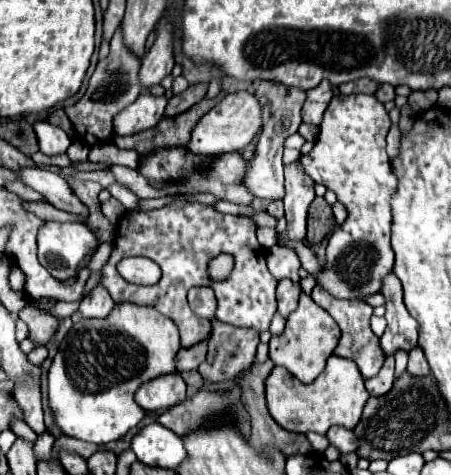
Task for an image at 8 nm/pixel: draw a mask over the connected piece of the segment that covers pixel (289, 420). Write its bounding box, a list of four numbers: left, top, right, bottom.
[266,356,370,434]

